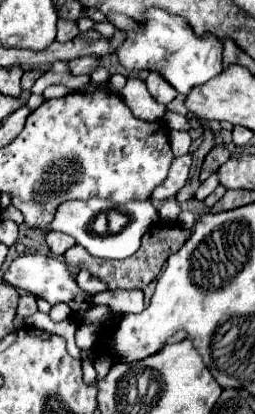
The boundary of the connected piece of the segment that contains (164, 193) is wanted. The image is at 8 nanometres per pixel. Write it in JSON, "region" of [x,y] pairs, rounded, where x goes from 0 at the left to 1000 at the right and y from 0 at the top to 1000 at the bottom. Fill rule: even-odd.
{"region":[[[718,374],[718,379],[686,379],[663,408],[655,432],[639,437],[639,447],[608,452],[592,466],[592,481],[671,481],[694,471],[694,461],[725,447],[733,428],[741,428],[741,403],[749,403],[749,374]]]}

